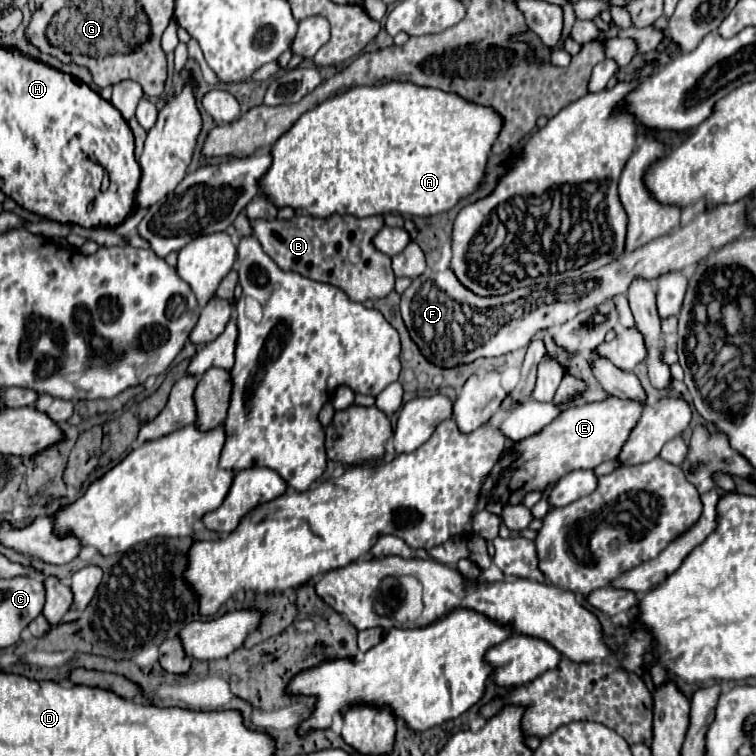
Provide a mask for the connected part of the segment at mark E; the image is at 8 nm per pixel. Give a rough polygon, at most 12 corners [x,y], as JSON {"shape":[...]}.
{"shape":[[609,397],[563,411],[501,453],[487,501],[523,503],[615,459],[643,405]]}

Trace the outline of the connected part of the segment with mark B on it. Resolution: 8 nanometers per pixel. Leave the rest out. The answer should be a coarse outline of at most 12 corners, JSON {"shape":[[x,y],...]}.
{"shape":[[383,215],[253,221],[281,267],[351,301],[393,291]]}

